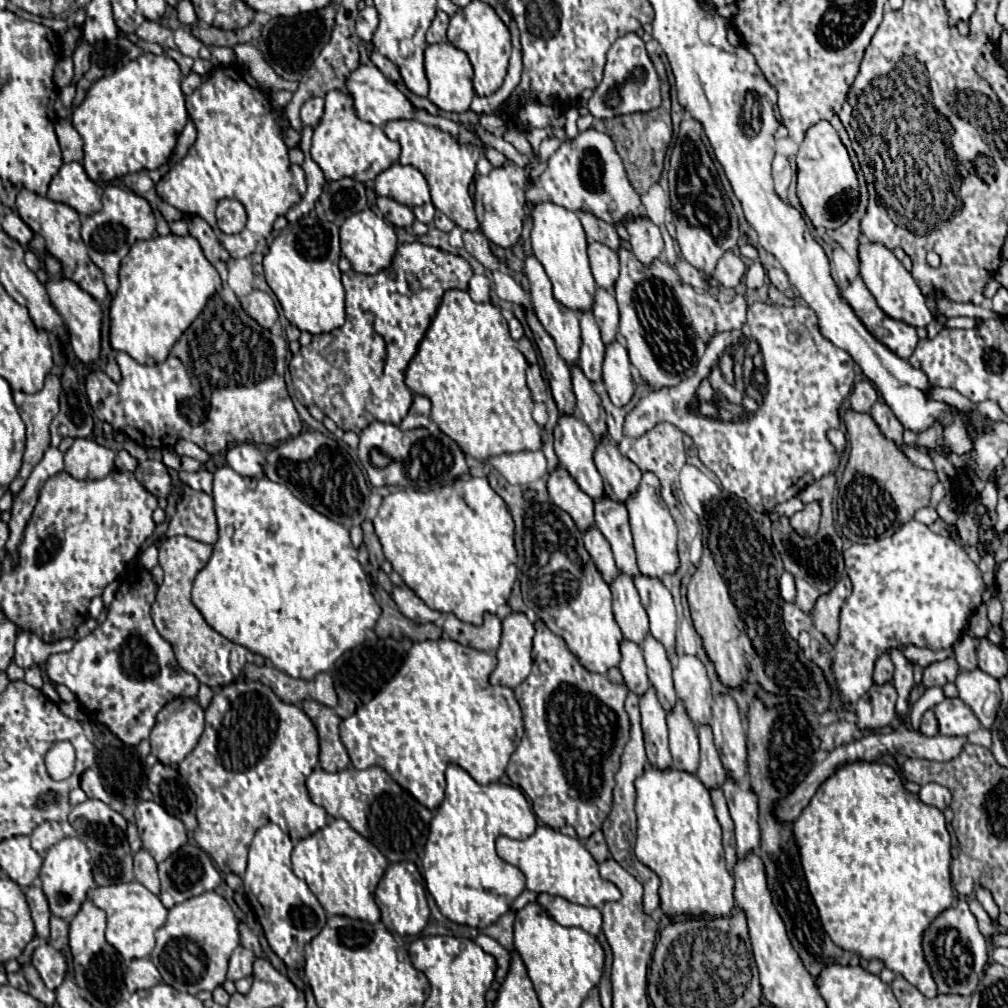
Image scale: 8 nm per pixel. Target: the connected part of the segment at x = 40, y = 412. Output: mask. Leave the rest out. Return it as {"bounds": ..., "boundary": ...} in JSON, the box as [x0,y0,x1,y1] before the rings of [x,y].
{"bounds":[9,374,61,494],"boundary":[[[49,374],[49,376],[45,378],[43,390],[37,392],[37,394],[13,392],[13,398],[15,398],[15,404],[17,404],[17,408],[19,408],[19,414],[21,414],[21,418],[23,418],[25,426],[27,426],[27,444],[25,444],[25,454],[23,454],[23,466],[21,466],[17,478],[13,480],[11,488],[9,488],[13,494],[17,494],[17,492],[25,486],[31,470],[39,464],[43,452],[49,448],[49,424],[51,424],[51,420],[53,420],[55,414],[57,414],[59,394],[61,394],[61,382],[59,382],[59,376],[55,376],[55,374]]]}

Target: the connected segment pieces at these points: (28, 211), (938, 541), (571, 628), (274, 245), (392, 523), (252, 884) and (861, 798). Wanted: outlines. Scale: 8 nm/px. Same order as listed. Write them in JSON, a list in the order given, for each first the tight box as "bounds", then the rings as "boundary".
[{"bounds":[15,188,107,302],"boundary":[[[23,188],[19,194],[17,194],[17,202],[15,202],[15,208],[17,208],[17,214],[21,216],[21,220],[39,236],[45,238],[47,242],[47,250],[51,256],[55,256],[61,264],[63,264],[63,270],[65,270],[65,278],[73,280],[75,284],[79,284],[85,292],[89,292],[97,302],[103,302],[107,298],[107,286],[105,286],[105,280],[103,280],[103,272],[89,260],[89,254],[87,254],[87,248],[81,240],[81,234],[79,234],[79,228],[81,228],[81,222],[79,222],[79,214],[67,206],[67,204],[61,204],[61,202],[53,202],[45,196],[39,196],[27,188]]]},{"bounds":[833,520,985,704],"boundary":[[[909,520],[889,538],[873,544],[853,544],[843,552],[843,556],[847,574],[853,582],[853,594],[841,608],[841,628],[835,644],[837,658],[833,662],[833,672],[843,702],[855,704],[873,686],[873,666],[883,650],[891,646],[901,648],[905,644],[915,644],[929,650],[945,650],[959,642],[971,612],[975,612],[975,608],[981,604],[985,584],[979,568],[971,562],[963,546],[955,544],[951,538],[933,534],[917,520]]]},{"bounds":[519,502,623,674],"boundary":[[[531,502],[525,508],[525,524],[523,524],[523,546],[525,546],[525,564],[519,574],[521,582],[521,594],[525,606],[533,606],[537,616],[547,624],[547,628],[561,636],[569,650],[579,658],[579,662],[591,670],[605,674],[611,666],[619,666],[621,652],[619,642],[623,640],[621,630],[617,628],[617,622],[613,618],[611,610],[611,590],[609,584],[605,584],[601,572],[597,572],[597,566],[593,564],[589,552],[583,548],[583,536],[573,522],[573,518],[557,508],[553,502]]]},{"bounds":[263,222,345,334],"boundary":[[[299,222],[271,242],[263,258],[265,278],[283,306],[285,318],[299,330],[323,334],[345,324],[345,290],[337,266],[339,256],[339,226],[333,222]]]},{"bounds":[373,474,517,626],"boundary":[[[465,474],[453,484],[433,490],[407,488],[391,492],[383,498],[373,518],[373,528],[393,570],[429,608],[453,612],[459,620],[479,626],[485,612],[497,612],[497,608],[507,602],[517,578],[517,552],[513,546],[515,524],[507,504],[493,492],[486,477]]]},{"bounds":[243,824,325,968],"boundary":[[[265,824],[259,828],[249,848],[249,862],[243,876],[243,885],[244,894],[265,930],[269,946],[283,962],[289,964],[289,968],[293,968],[293,964],[297,968],[299,958],[303,958],[305,944],[325,926],[325,910],[313,892],[307,894],[307,884],[293,874],[291,850],[293,844],[289,836],[281,832],[277,824]]]},{"bounds":[793,762,953,998],"boundary":[[[847,762],[843,766],[839,766],[835,770],[833,776],[829,776],[819,790],[815,792],[815,796],[811,798],[809,806],[803,808],[801,816],[793,822],[793,836],[797,836],[797,846],[801,852],[801,866],[805,872],[805,880],[809,884],[809,892],[813,896],[813,902],[819,910],[819,918],[821,924],[825,928],[825,932],[829,934],[829,938],[845,948],[851,950],[855,954],[859,954],[865,960],[873,960],[879,958],[885,962],[887,968],[891,968],[895,974],[901,974],[907,982],[911,982],[921,994],[925,994],[927,998],[937,996],[937,986],[931,978],[929,966],[925,964],[923,958],[923,950],[921,950],[921,936],[925,932],[925,928],[931,924],[931,920],[943,912],[945,908],[949,908],[953,904],[953,886],[951,886],[951,874],[949,874],[949,866],[951,866],[951,842],[949,842],[949,832],[945,826],[945,818],[943,812],[935,806],[929,806],[925,802],[919,800],[917,794],[911,794],[909,790],[905,790],[901,776],[887,764],[879,764],[879,762]]]}]

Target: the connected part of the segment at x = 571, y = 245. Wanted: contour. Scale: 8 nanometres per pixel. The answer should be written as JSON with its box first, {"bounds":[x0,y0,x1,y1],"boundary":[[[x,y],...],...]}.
{"bounds":[531,202,597,310],"boundary":[[[541,202],[535,204],[531,211],[531,248],[537,260],[541,260],[551,284],[555,298],[573,310],[591,310],[593,306],[593,292],[597,288],[589,258],[587,258],[587,240],[583,226],[575,212],[569,212],[567,208],[561,208],[557,204]]]}

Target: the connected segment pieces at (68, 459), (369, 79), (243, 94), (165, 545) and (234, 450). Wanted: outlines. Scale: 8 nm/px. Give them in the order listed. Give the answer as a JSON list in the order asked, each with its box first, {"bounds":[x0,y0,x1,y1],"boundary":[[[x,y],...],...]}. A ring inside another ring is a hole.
[{"bounds":[65,438,115,480],"boundary":[[[77,438],[65,452],[65,472],[83,480],[105,478],[113,470],[115,452],[89,438]]]},{"bounds":[345,64,413,126],"boundary":[[[359,64],[359,68],[347,76],[345,90],[353,100],[353,110],[357,112],[357,116],[375,126],[383,126],[389,120],[413,118],[413,104],[409,104],[405,94],[391,80],[387,80],[373,64]]]},{"bounds":[157,66,305,258],"boundary":[[[227,66],[211,72],[209,80],[203,82],[193,94],[187,96],[187,112],[197,128],[197,140],[177,164],[157,182],[157,194],[169,202],[173,208],[183,212],[185,216],[201,216],[213,228],[217,240],[225,246],[231,258],[245,258],[255,252],[259,240],[267,238],[273,230],[273,222],[287,214],[287,210],[297,204],[305,194],[305,172],[299,164],[291,164],[289,148],[283,142],[281,128],[287,126],[287,120],[271,112],[269,96],[261,90],[261,86],[251,78],[251,74],[243,66]],[[221,198],[239,200],[247,210],[247,226],[243,232],[227,236],[217,230],[215,222],[215,206]]]},{"bounds":[151,536,247,690],"boundary":[[[173,536],[159,544],[159,564],[165,572],[165,578],[157,590],[157,600],[151,608],[151,616],[159,634],[173,646],[179,666],[185,672],[193,674],[201,684],[219,690],[221,686],[231,684],[239,676],[239,672],[242,672],[246,663],[243,657],[247,654],[247,649],[215,632],[191,602],[193,580],[197,572],[209,562],[211,550],[211,544],[197,542],[189,536]]]},{"bounds":[227,444,265,480],"boundary":[[[235,444],[235,446],[231,446],[229,452],[227,452],[227,462],[235,472],[239,472],[245,478],[251,478],[251,480],[263,478],[265,456],[253,444]]]}]

